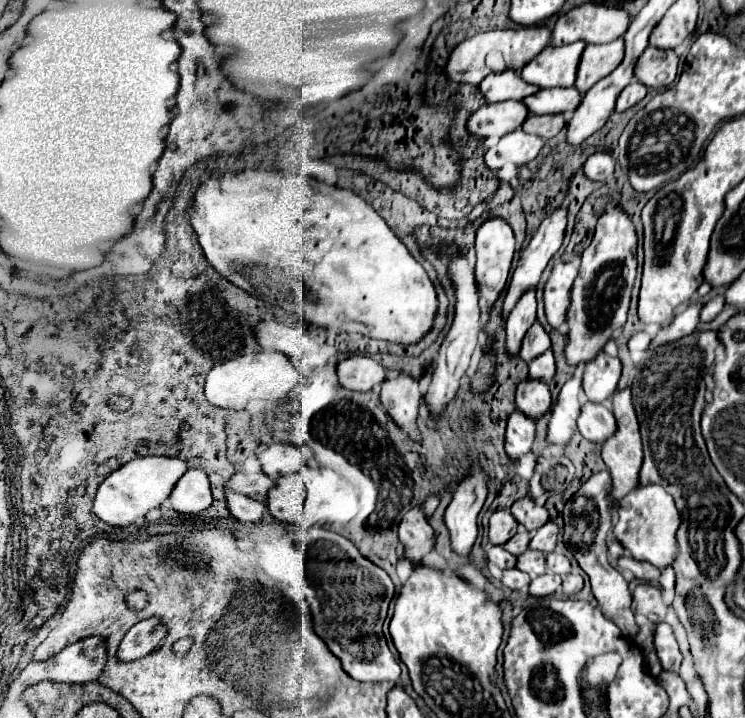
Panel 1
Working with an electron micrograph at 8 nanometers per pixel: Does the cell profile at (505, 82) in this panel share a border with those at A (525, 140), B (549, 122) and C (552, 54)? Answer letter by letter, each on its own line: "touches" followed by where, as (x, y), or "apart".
A: apart
B: apart
C: touches (527, 82)

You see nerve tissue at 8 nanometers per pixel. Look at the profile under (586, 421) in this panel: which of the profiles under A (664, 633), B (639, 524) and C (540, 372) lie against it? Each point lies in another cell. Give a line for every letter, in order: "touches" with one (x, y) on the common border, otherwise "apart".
A: apart
B: apart
C: apart

